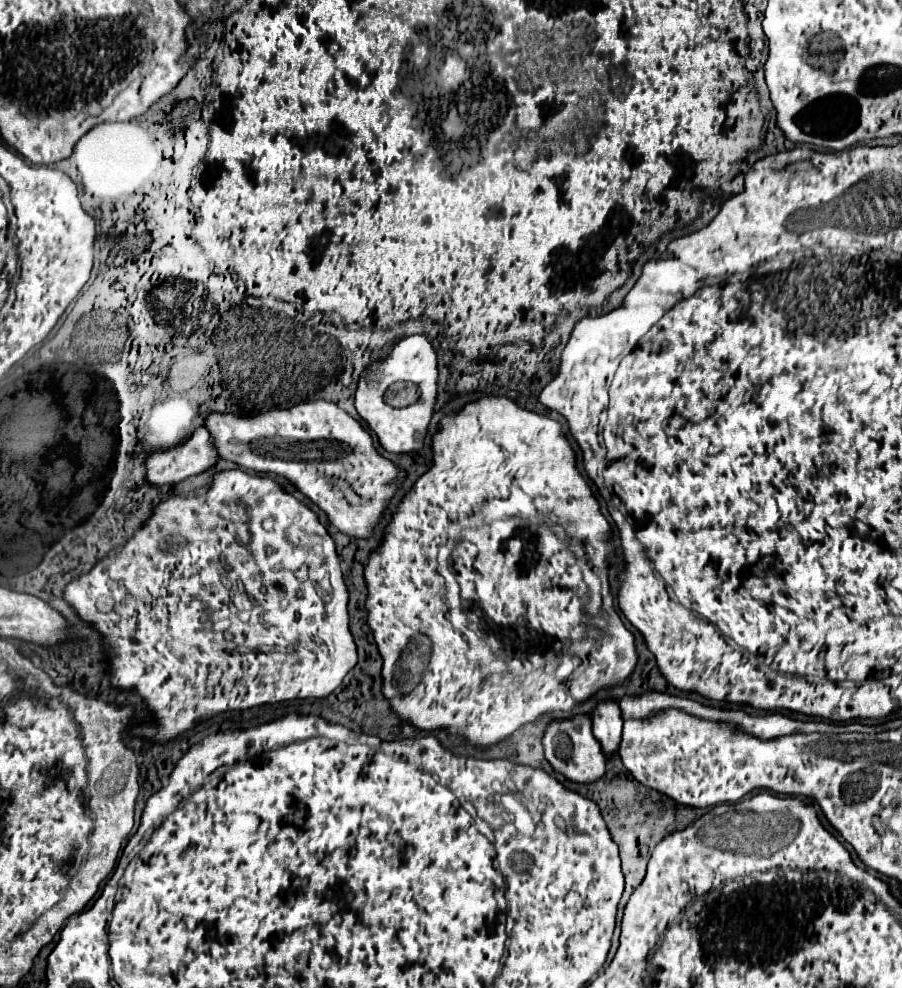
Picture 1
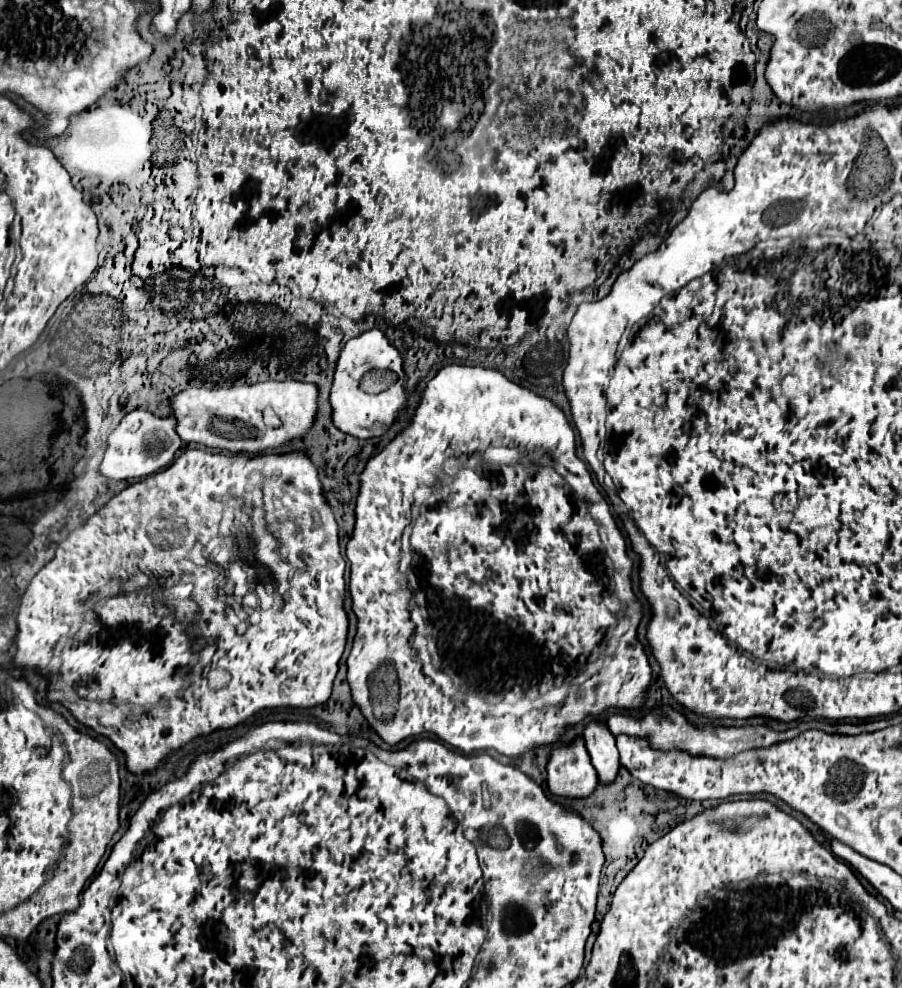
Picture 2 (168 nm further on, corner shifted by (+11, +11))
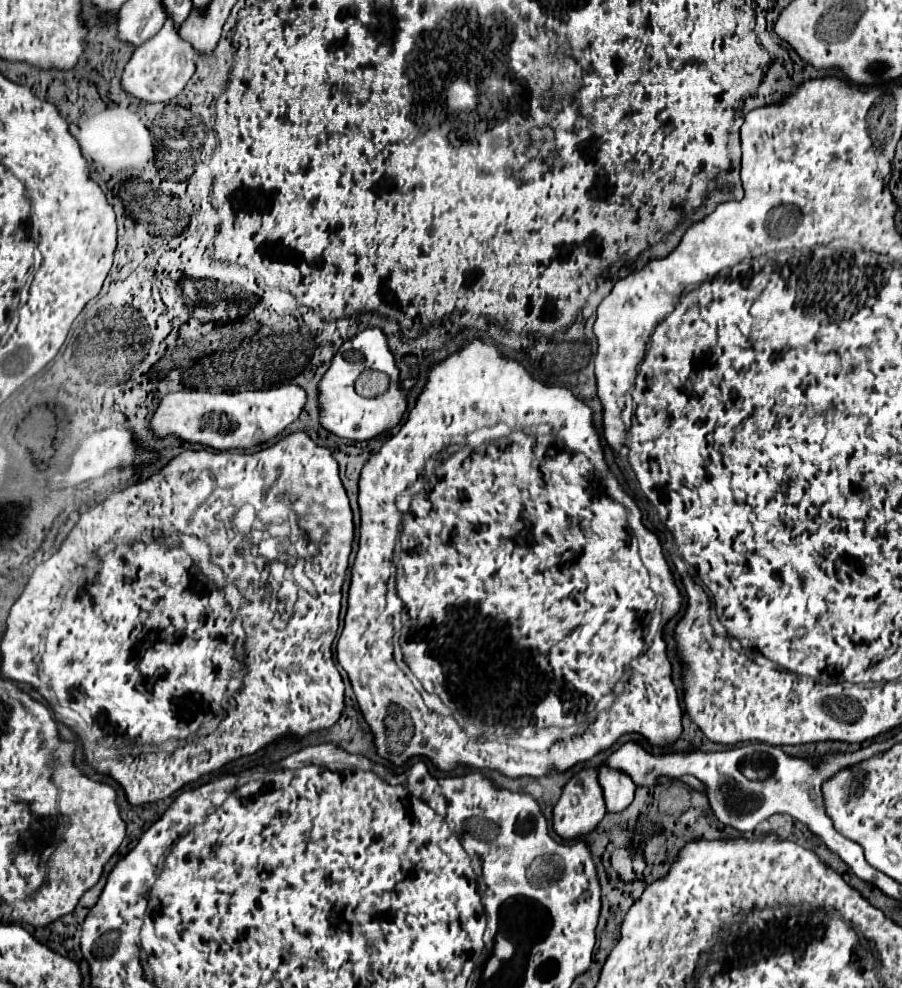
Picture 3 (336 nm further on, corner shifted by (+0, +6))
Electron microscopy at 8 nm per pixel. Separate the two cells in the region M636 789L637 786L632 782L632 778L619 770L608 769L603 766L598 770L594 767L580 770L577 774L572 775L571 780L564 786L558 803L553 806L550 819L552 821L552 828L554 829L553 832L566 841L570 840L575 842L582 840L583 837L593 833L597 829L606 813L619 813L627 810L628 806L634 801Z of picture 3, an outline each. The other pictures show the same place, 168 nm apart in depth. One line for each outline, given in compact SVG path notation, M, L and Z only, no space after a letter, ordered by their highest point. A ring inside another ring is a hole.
M601 766L598 769L598 783L602 788L606 813L619 813L627 810L635 797L637 786L632 778L619 770Z
M594 767L580 770L572 775L570 781L564 786L558 803L553 806L551 815L552 828L555 835L563 840L579 841L597 829L606 814L606 805L602 788L598 783L598 770Z

